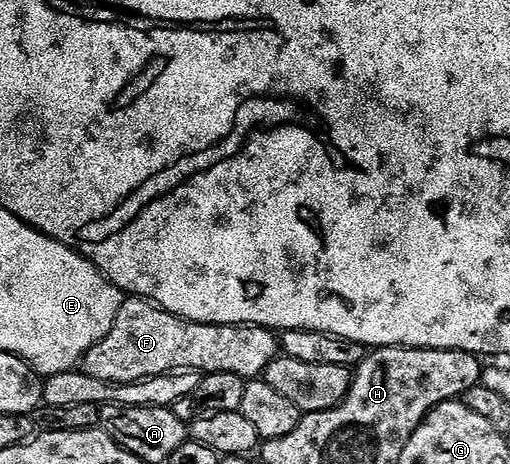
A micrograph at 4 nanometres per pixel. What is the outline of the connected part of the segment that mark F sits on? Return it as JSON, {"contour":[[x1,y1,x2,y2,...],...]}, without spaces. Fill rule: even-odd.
{"contour":[[130,296,122,300,119,315,108,335,95,343,91,351,87,351,83,371,91,375,91,379,105,381,108,385,130,385,174,371,196,371,202,375,230,373,246,379,257,379,264,374,267,363,271,363,278,356,279,337,272,329,264,329,262,325,204,325,198,321,184,321,143,297]]}

